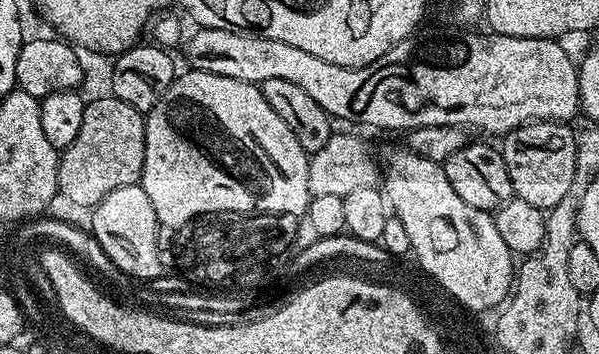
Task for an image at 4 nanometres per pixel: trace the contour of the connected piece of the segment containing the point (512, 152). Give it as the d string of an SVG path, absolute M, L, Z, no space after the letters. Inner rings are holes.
M529 121L501 138L500 152L508 167L508 179L512 179L514 195L524 199L524 203L532 203L532 207L549 211L556 207L556 203L560 203L560 199L564 199L570 193L576 171L578 146L575 130L572 131L570 128L569 124L561 121Z

